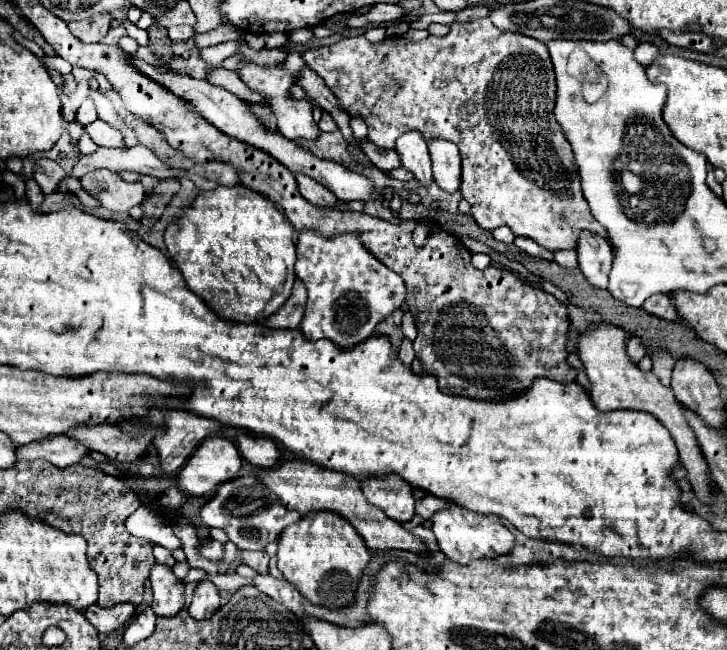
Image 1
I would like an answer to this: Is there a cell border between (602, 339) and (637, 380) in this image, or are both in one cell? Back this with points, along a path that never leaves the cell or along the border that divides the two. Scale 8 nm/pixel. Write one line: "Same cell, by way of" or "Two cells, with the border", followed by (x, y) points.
Same cell, by way of (626, 385)

